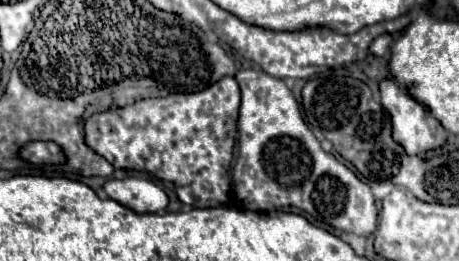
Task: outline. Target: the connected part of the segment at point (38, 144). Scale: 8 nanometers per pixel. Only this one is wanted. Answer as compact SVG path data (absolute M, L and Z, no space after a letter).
M33 140L25 144L23 148L19 148L17 156L31 164L63 164L65 162L63 148L55 142L45 142L45 140Z

